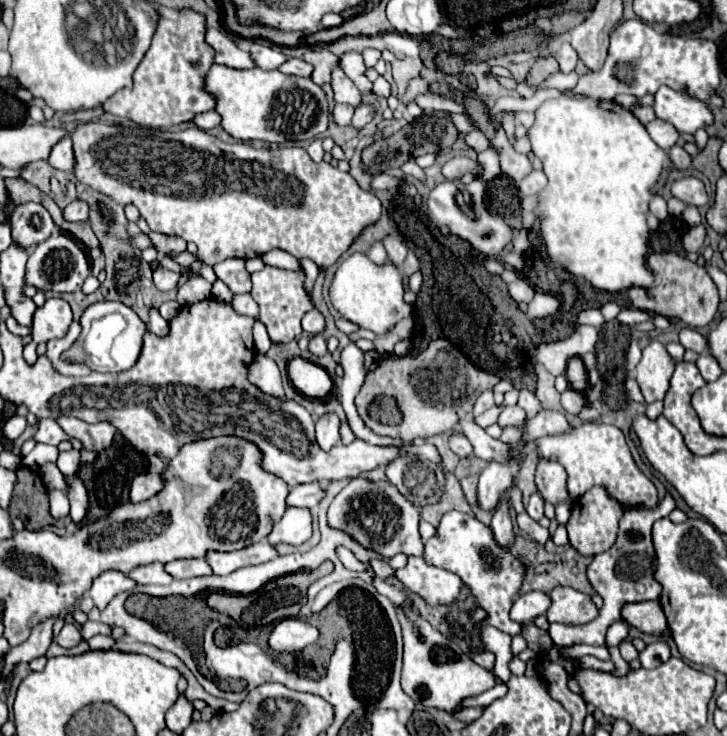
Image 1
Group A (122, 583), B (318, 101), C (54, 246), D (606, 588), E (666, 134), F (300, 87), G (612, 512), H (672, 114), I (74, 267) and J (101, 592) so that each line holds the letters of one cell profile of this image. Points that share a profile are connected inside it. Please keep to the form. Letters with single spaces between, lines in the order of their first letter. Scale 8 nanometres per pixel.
A J
B F
C I
D
E
G
H

